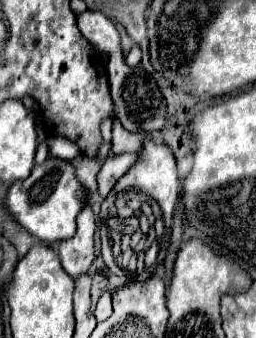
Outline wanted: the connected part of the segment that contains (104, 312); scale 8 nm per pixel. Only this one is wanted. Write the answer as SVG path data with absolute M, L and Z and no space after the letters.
M105 292L99 298L93 312L97 322L102 322L110 317L112 313L111 293Z

